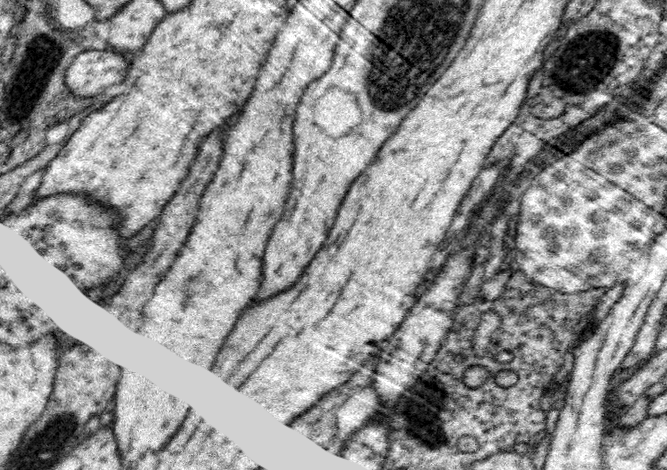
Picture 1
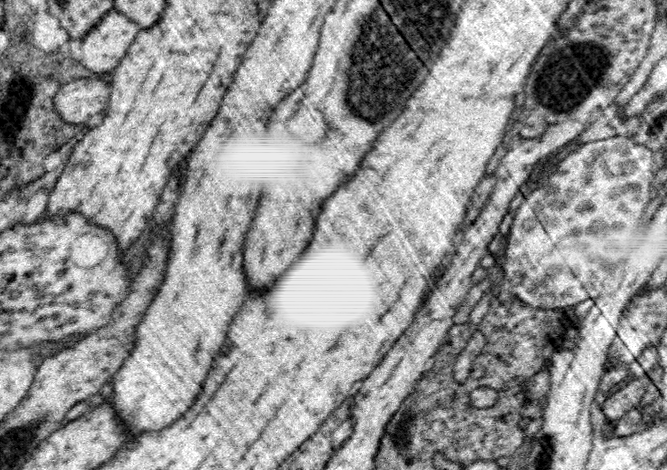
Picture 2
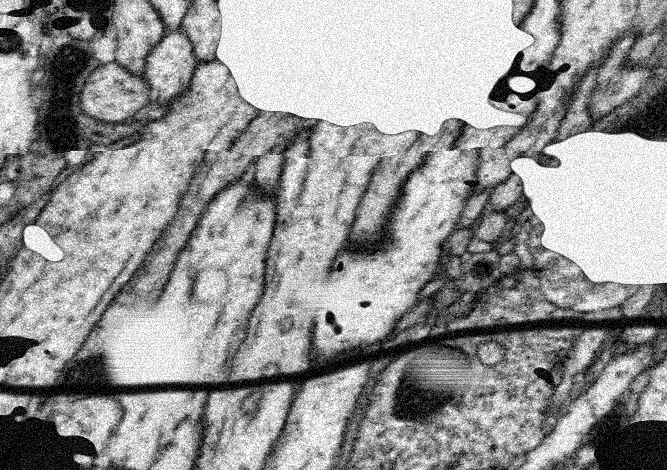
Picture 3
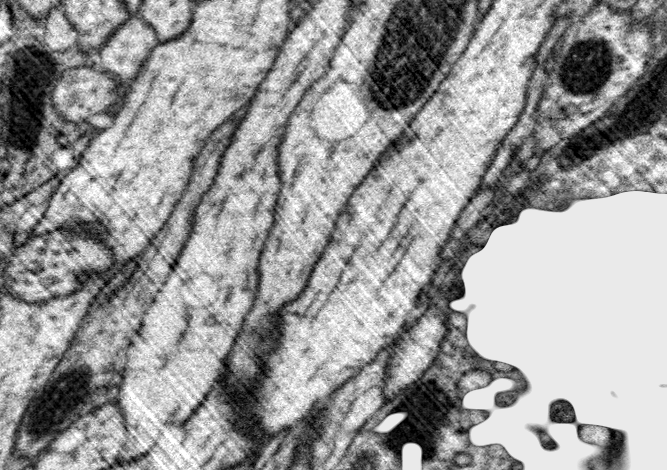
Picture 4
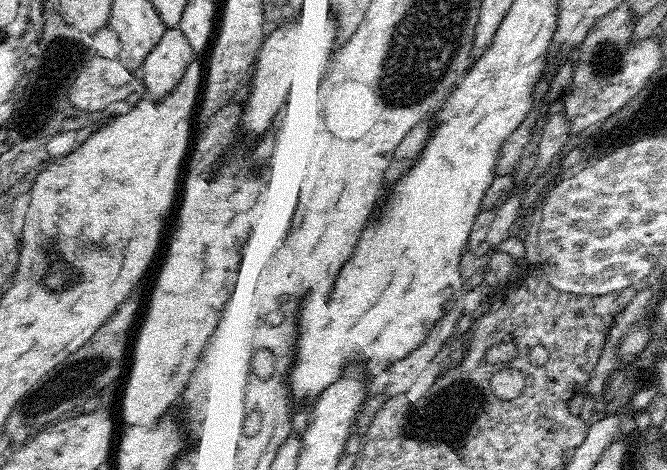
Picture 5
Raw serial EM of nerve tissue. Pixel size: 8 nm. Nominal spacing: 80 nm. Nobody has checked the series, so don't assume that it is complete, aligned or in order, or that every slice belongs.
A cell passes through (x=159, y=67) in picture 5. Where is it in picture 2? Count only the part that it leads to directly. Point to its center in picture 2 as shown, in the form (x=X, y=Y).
(x=107, y=42)

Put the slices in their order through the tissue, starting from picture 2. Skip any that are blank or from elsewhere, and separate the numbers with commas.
2, 1, 4, 5, 3

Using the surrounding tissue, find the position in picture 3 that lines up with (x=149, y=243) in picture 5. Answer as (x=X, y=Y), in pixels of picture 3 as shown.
(x=130, y=253)

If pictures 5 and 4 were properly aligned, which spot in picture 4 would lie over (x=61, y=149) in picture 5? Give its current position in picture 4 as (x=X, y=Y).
(x=75, y=162)

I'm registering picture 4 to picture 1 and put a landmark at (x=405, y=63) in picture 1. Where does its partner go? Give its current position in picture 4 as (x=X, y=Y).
(x=403, y=61)

